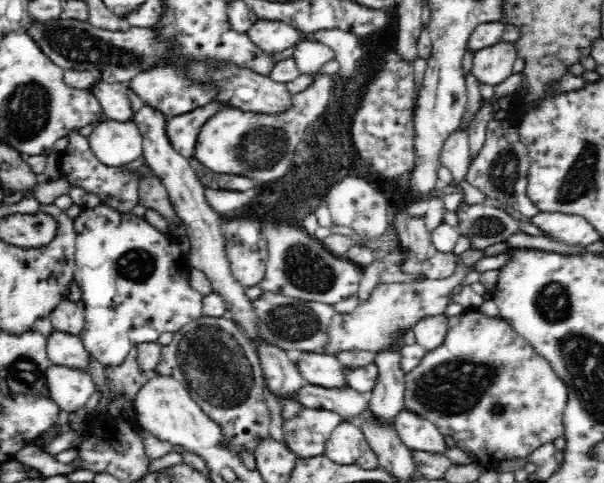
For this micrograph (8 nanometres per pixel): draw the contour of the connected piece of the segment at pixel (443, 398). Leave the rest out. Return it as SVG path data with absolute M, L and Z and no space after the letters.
M478 310L465 311L456 316L448 317L448 331L444 341L433 350L426 351L421 360L421 364L406 373L405 379L405 392L404 392L404 405L405 409L413 412L431 421L441 431L441 434L452 436L457 442L458 447L465 452L473 452L479 454L479 450L493 454L493 452L501 452L505 458L525 458L529 456L536 448L539 448L546 442L552 442L559 436L564 436L564 406L567 404L567 386L565 382L555 374L551 365L540 354L537 354L525 339L513 330L513 327L501 317L491 318Z

